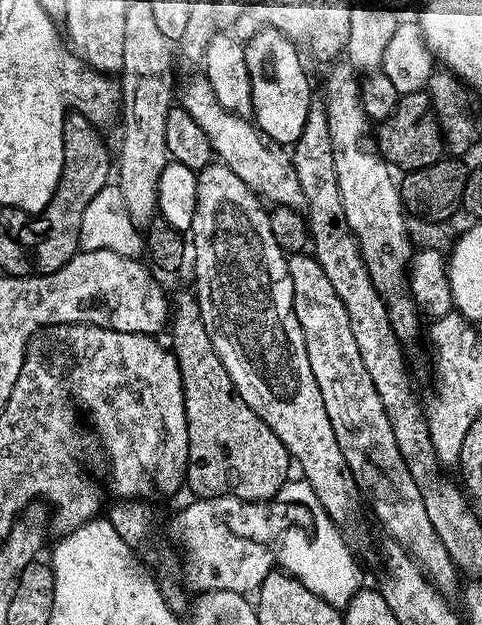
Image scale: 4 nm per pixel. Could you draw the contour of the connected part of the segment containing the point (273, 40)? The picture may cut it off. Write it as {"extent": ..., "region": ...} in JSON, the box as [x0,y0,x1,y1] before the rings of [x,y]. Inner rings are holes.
{"extent":[244,27,313,146],"region":[[[275,27],[266,28],[244,44],[253,92],[252,116],[255,125],[270,141],[292,146],[305,127],[313,102],[311,85],[303,69],[299,50],[289,36]]]}

